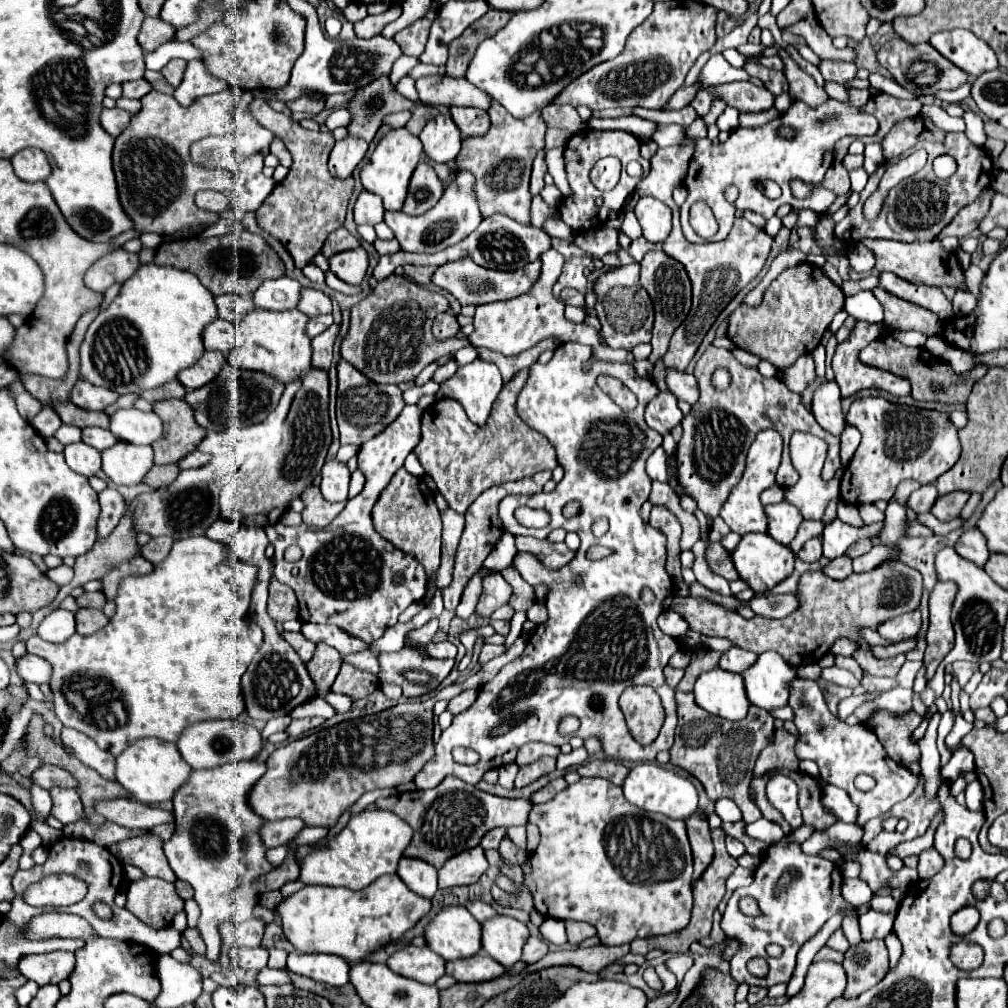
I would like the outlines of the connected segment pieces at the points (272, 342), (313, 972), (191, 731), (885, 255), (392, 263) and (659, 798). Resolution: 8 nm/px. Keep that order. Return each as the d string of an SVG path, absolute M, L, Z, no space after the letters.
M254 309L246 317L242 317L236 325L244 333L244 343L228 355L228 361L234 367L242 369L258 369L268 375L274 375L280 383L290 383L298 377L302 377L304 371L310 369L310 339L304 335L304 327L308 323L308 317L300 313L298 309L286 309L286 311L266 311L266 309Z
M288 953L286 967L298 975L310 977L314 981L322 981L334 987L348 983L350 965L336 955L308 955L308 953Z
M212 719L212 721L198 721L194 725L188 725L182 731L182 735L178 737L176 747L182 755L182 759L192 769L212 769L212 767L226 765L228 761L240 761L240 759L250 761L250 759L254 759L262 749L262 737L252 725L248 725L244 721Z
M862 239L861 242L874 253L878 271L890 271L890 273L894 273L906 281L912 281L912 283L938 285L938 287L948 285L948 287L964 289L964 271L960 269L956 255L944 251L940 241L905 243L888 241L888 239Z
M492 215L492 217L486 217L480 227L470 233L466 239L462 239L460 243L456 245L450 245L446 247L444 251L438 251L438 253L408 253L408 251L398 251L394 255L382 255L376 269L374 269L374 277L380 281L382 277L390 275L396 267L402 267L402 265L444 265L448 261L456 261L460 257L470 257L474 263L486 267L486 269L498 269L498 271L516 271L518 267L524 267L528 261L536 261L540 259L540 253L544 253L544 249L550 249L550 237L536 229L536 227L524 227L516 221L512 221L510 217L504 217L504 215Z
M638 763L638 765L634 765L628 773L622 789L624 789L624 797L632 805L636 805L644 811L662 813L662 815L672 817L672 819L686 819L698 809L698 793L694 789L694 785L688 779L684 779L684 777L680 777L680 775L660 767L656 763Z

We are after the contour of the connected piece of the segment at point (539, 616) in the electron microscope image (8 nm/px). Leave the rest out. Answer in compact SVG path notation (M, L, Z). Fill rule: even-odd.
M536 601L536 603L528 609L528 619L534 621L536 625L540 625L540 623L546 621L546 609L544 609L544 603L542 603L542 601Z

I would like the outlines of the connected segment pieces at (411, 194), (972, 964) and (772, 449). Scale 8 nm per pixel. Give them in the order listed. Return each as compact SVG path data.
M418 163L408 185L408 195L402 211L406 215L422 215L432 209L444 193L444 183L436 177L428 163Z
M956 943L952 947L952 953L950 953L950 959L952 963L962 969L962 971L972 971L972 969L978 969L980 963L984 961L984 951L980 945L976 943Z
M764 429L756 435L754 443L748 449L746 455L746 469L742 479L738 481L738 485L730 491L726 503L720 509L720 517L724 519L724 523L730 527L730 531L744 535L744 533L752 533L752 531L766 531L766 517L764 517L764 507L760 503L760 493L768 487L772 487L776 481L776 469L780 465L780 455L782 455L782 437L778 431L774 429Z

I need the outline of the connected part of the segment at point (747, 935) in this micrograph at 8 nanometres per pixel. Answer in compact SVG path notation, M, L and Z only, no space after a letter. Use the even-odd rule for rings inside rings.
M800 845L770 847L766 851L760 867L754 873L754 883L750 887L736 889L732 893L732 897L728 899L728 907L722 915L722 931L726 933L728 939L734 939L734 941L740 943L738 953L730 961L730 967L732 967L730 973L734 975L734 979L744 981L748 985L764 985L764 987L770 987L770 985L776 985L776 983L788 983L792 979L792 973L794 973L794 967L796 967L798 949L808 939L812 939L832 915L836 915L842 909L846 911L846 915L852 915L852 917L858 915L858 911L850 903L844 901L844 897L840 893L840 887L842 887L842 873L832 861L820 859L816 855L804 855ZM788 867L794 867L800 873L800 877L786 891L776 895L776 891L774 891L776 881ZM744 895L750 895L758 901L758 907L762 911L760 917L742 915L742 911L738 909L738 901ZM770 943L778 943L782 947L782 955L770 957L770 955L764 953L764 957L770 965L770 973L768 973L768 977L758 979L758 977L748 973L746 963L752 957L760 957L762 955L760 951L764 951L766 945L770 945Z

